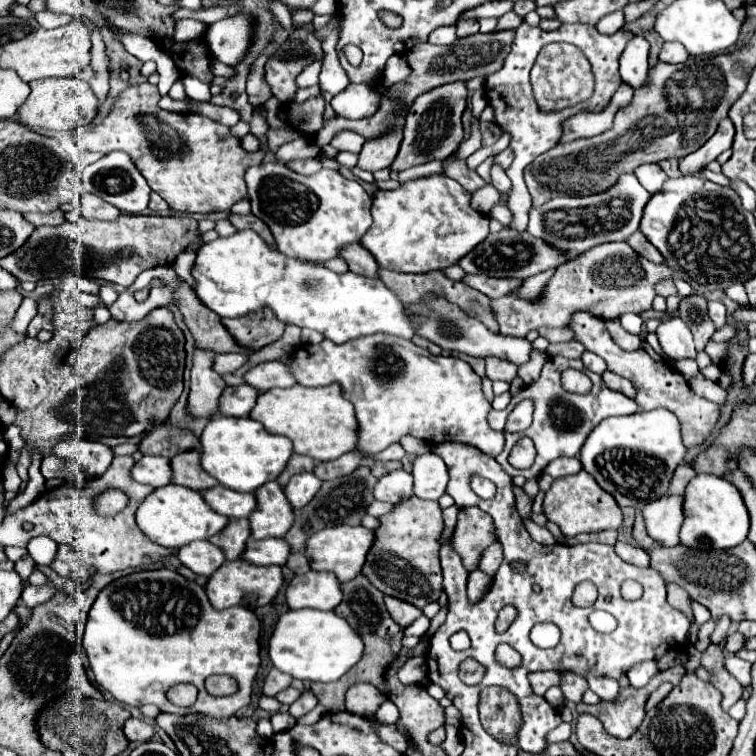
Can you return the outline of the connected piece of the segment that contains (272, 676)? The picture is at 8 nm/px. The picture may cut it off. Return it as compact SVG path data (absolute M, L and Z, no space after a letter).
M273 668L269 674L267 674L267 678L265 678L265 684L263 684L263 694L265 696L275 696L277 692L281 692L281 688L287 688L287 686L291 686L291 676L289 674L283 674L283 672L279 672L277 668Z

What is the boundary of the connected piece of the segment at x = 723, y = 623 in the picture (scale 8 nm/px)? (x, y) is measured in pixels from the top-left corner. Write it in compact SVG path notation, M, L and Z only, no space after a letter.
M721 617L711 636L711 643L718 645L721 641L723 641L725 636L727 636L730 624L731 620L729 620L729 618Z

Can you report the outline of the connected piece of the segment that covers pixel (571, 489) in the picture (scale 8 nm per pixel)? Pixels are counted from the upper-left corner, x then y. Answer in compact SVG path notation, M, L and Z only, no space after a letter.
M585 470L573 476L557 478L551 484L543 500L543 514L547 516L547 520L559 524L565 536L577 536L581 532L601 532L609 528L617 530L623 522L621 508L617 508L615 498L609 496L609 492L605 492Z

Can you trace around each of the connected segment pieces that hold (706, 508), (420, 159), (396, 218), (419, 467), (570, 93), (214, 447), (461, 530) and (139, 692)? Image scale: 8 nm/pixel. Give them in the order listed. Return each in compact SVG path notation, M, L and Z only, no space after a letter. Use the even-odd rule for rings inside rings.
M697 474L685 490L685 522L681 526L681 544L699 550L727 550L739 546L749 534L749 514L739 490L725 478Z
M453 82L445 86L437 86L421 96L415 98L413 106L409 108L407 122L403 128L403 142L399 154L393 162L393 170L405 170L429 160L445 160L449 152L455 152L463 142L463 124L461 114L465 110L467 88L463 82Z
M433 174L401 184L397 190L375 194L373 226L361 244L373 252L381 268L423 274L457 264L489 236L489 218L471 208L471 194L445 174Z
M427 452L413 462L413 478L417 498L439 500L445 494L449 472L445 468L445 462L437 454Z
M547 44L531 70L535 98L543 110L561 110L565 106L587 100L593 94L593 74L585 54L573 44Z
M219 416L209 420L201 434L205 472L217 478L223 486L237 492L255 492L269 480L277 480L277 476L287 466L287 460L293 454L293 444L287 436L269 434L265 426L251 418L229 418Z
M461 508L453 532L453 548L463 558L467 570L477 570L481 554L497 542L493 518L479 508Z
M161 568L161 570L143 570L123 576L119 580L113 580L109 586L101 590L89 612L83 636L83 648L87 652L95 680L107 692L111 692L113 698L121 704L127 706L157 704L161 712L173 712L173 714L207 712L215 718L229 718L239 708L249 706L251 702L251 684L259 670L259 632L261 632L261 622L249 608L233 606L227 610L215 610L203 586L183 578L175 570ZM211 674L229 674L231 678L235 678L237 692L223 698L209 696L207 690L203 688L203 682ZM181 682L189 682L199 690L197 702L189 708L173 706L165 696L171 686Z

